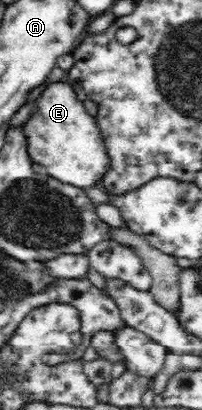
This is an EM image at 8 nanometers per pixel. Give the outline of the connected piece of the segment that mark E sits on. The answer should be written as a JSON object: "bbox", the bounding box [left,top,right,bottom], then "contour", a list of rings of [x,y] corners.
{"bbox":[26,80,112,190],"contour":[[[68,80],[48,85],[38,99],[38,113],[26,129],[29,137],[29,154],[35,163],[42,165],[48,178],[82,190],[99,187],[112,169],[112,156],[105,134],[97,119],[92,117],[76,98]]]}

